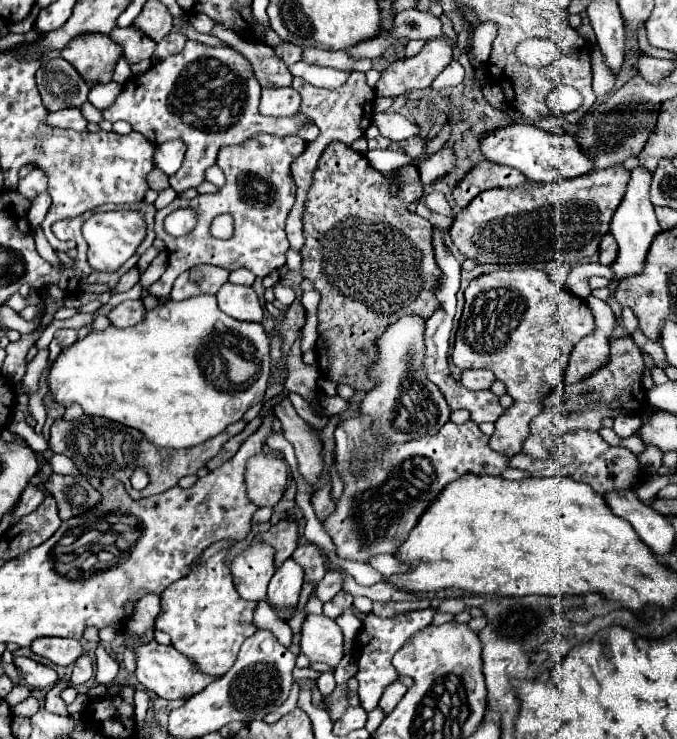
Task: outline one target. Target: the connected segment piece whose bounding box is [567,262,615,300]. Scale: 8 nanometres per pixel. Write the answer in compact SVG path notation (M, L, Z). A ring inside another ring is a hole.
M587 262L587 264L579 264L571 268L567 276L567 290L585 300L592 292L587 282L593 276L605 276L609 280L615 280L609 266L603 266L601 262Z

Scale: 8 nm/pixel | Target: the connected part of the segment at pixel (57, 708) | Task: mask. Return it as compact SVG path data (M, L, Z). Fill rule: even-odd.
M57 682L57 686L51 688L51 690L47 692L45 708L47 708L49 712L59 714L59 716L67 716L67 704L65 704L65 702L61 700L61 696L59 696L59 692L61 692L63 688L67 688L67 686L69 686L67 682Z

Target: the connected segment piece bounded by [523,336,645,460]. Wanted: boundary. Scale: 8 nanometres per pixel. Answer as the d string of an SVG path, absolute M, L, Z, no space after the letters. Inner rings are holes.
M621 336L611 340L611 360L605 368L593 372L589 378L585 378L579 384L565 386L565 396L567 402L555 410L543 410L533 422L531 422L531 434L525 440L523 452L529 454L531 458L545 460L553 452L557 452L561 432L569 432L573 428L583 428L583 430L599 430L603 428L603 418L615 418L619 414L631 415L641 412L641 402L645 408L645 394L641 386L641 374L643 374L643 354L639 346L633 342L629 336ZM625 408L633 408L625 410Z

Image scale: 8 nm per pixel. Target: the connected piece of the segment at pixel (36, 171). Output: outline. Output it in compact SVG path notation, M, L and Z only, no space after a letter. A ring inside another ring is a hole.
M33 168L25 178L19 180L19 188L17 188L25 198L33 200L37 194L47 190L47 178L45 172L41 172L41 168Z

